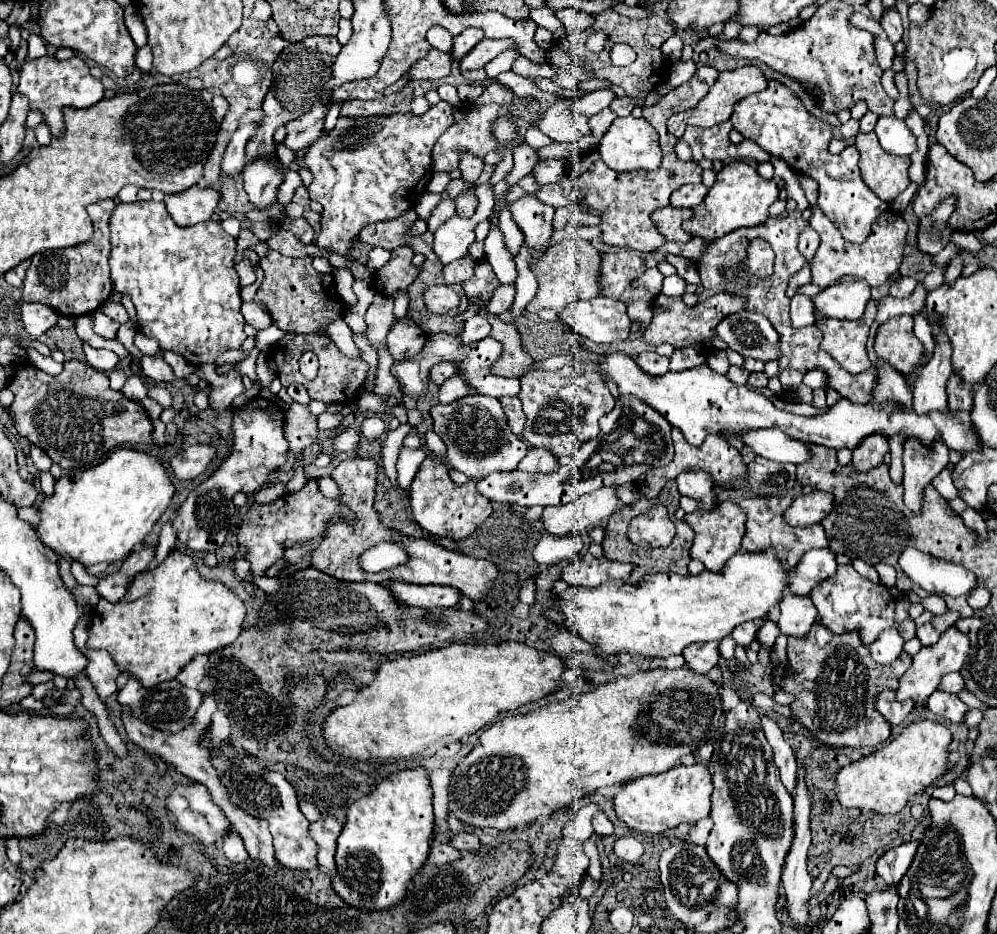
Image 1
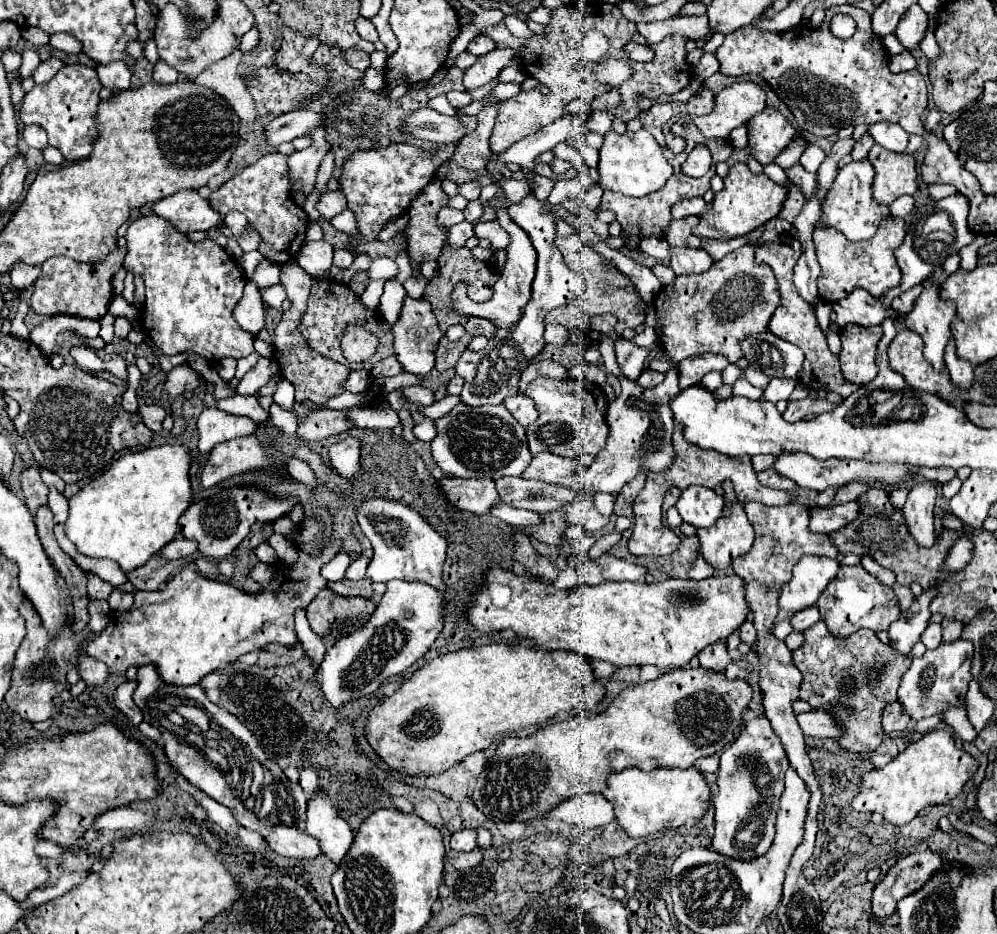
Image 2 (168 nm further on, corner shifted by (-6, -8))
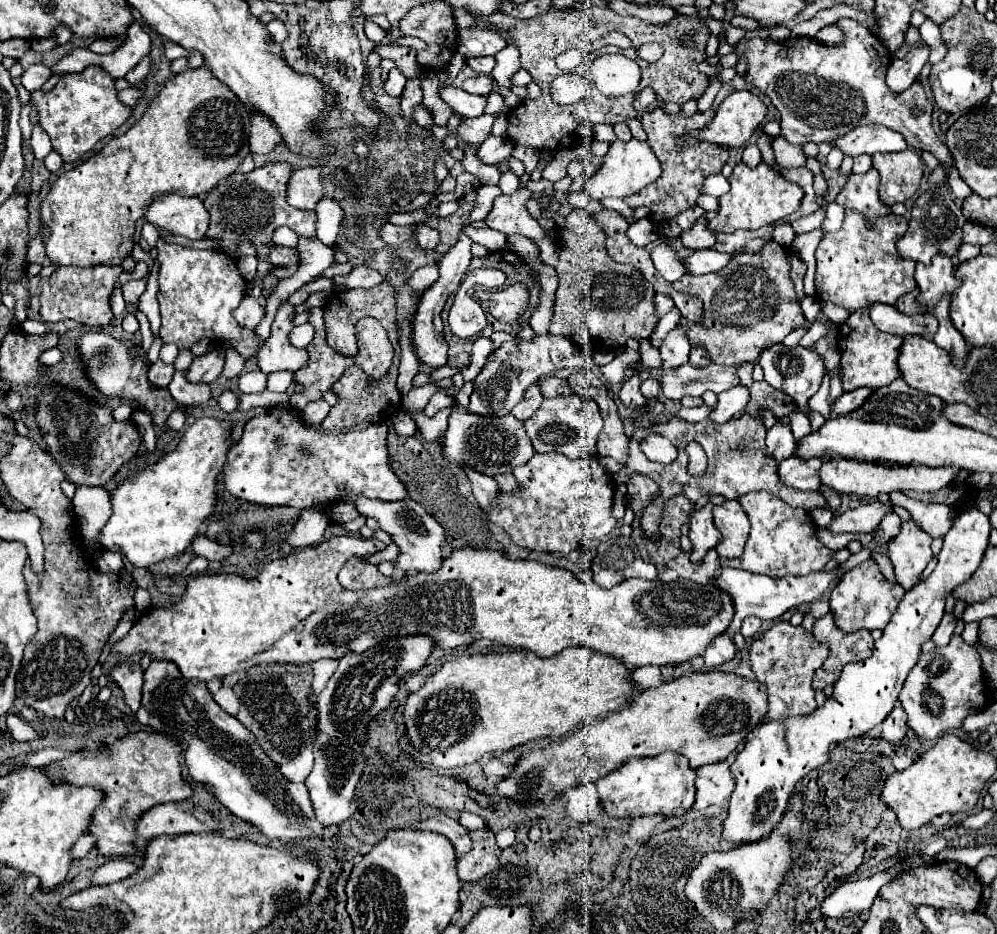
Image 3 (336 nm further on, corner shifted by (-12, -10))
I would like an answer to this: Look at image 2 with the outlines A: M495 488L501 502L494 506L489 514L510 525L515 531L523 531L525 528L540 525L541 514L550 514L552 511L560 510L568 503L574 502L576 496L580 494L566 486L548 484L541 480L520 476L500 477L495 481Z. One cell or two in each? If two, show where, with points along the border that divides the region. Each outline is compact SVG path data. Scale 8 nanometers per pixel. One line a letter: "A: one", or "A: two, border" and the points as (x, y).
A: two, border (501, 501), (510, 506), (533, 510), (539, 515)

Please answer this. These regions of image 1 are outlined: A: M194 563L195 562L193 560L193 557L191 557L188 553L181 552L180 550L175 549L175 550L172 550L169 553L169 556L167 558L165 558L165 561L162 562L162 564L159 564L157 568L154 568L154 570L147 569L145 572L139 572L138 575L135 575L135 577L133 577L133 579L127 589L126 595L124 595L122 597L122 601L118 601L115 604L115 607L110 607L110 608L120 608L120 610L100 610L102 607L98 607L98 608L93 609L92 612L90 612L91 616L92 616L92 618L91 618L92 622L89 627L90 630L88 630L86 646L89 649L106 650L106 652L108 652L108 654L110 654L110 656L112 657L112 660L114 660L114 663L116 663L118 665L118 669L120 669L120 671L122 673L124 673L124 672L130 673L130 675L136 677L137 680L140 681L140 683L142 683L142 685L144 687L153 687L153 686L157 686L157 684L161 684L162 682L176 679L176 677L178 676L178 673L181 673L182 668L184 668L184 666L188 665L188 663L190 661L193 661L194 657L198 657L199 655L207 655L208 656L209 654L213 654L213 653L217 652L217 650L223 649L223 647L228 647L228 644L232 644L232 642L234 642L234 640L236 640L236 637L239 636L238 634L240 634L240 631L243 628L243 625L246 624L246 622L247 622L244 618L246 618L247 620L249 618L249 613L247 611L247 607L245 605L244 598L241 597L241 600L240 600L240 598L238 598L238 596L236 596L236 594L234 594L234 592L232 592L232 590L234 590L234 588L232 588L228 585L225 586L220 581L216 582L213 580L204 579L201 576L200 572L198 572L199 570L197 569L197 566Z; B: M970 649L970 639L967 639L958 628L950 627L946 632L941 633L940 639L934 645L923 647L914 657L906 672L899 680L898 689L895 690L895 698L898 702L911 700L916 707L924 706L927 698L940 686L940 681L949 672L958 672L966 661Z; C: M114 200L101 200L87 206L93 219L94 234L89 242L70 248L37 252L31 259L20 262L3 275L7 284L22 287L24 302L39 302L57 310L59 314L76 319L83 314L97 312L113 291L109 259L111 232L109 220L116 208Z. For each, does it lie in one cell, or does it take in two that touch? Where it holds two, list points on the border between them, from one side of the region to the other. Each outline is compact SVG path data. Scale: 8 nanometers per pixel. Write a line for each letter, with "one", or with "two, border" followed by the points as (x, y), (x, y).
A: one
B: one
C: two, border (31, 259), (25, 273), (21, 286)

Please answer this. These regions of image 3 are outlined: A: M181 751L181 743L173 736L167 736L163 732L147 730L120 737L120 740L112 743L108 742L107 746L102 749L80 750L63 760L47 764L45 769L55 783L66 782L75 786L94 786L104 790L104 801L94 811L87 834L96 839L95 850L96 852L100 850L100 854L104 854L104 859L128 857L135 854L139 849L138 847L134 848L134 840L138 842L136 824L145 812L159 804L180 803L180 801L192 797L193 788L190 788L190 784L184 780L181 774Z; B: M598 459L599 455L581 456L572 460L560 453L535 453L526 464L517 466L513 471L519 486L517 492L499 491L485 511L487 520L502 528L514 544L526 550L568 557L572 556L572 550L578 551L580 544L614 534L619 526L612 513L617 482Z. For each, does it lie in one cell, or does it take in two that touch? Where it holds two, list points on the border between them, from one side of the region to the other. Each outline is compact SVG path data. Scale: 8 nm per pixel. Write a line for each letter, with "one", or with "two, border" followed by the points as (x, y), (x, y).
A: one
B: one

